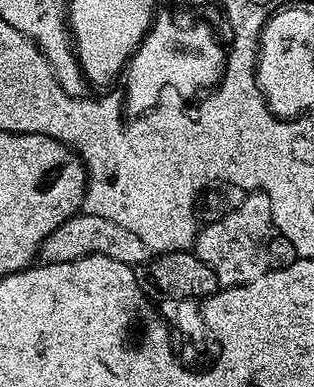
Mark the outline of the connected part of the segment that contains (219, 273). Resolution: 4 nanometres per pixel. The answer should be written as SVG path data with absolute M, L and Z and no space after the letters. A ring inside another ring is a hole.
M251 191L232 210L232 214L220 218L220 222L205 225L195 235L192 251L212 269L222 288L235 288L256 282L270 268L268 262L268 242L275 231L272 210L266 195L260 191ZM203 231L203 232L202 232Z

